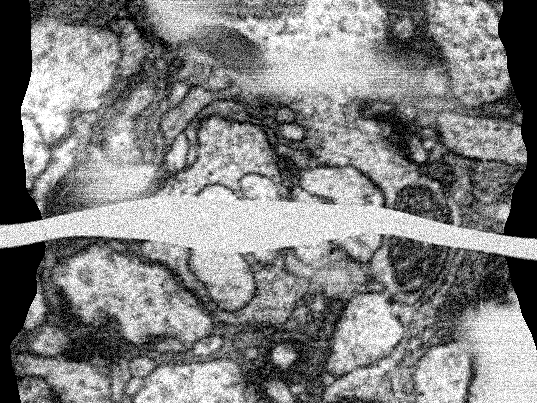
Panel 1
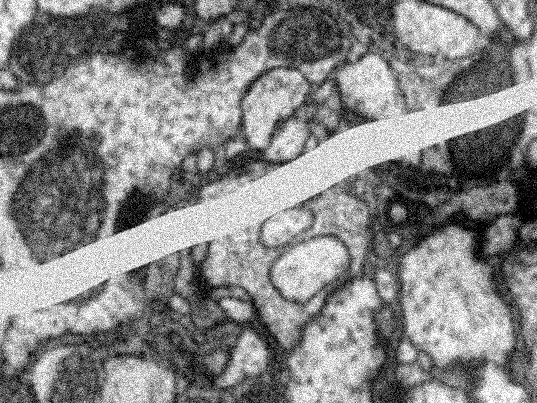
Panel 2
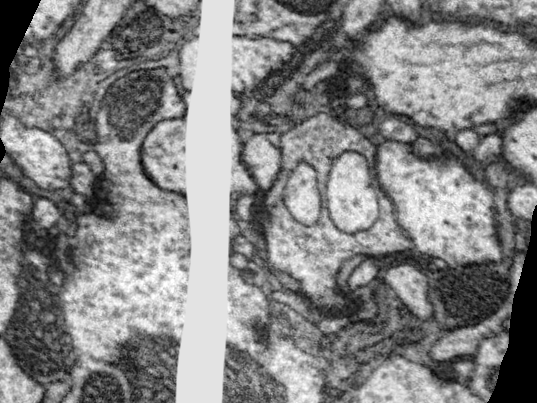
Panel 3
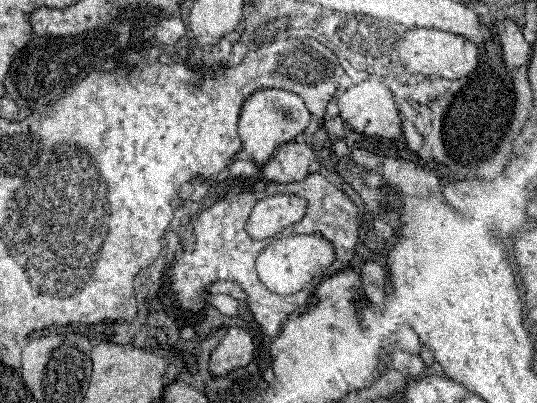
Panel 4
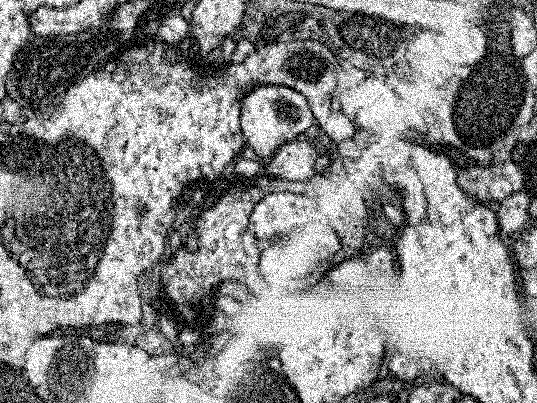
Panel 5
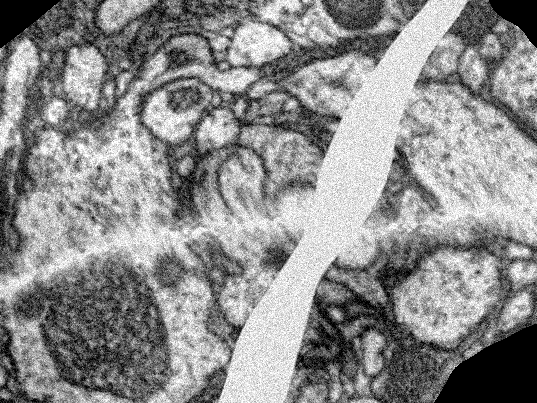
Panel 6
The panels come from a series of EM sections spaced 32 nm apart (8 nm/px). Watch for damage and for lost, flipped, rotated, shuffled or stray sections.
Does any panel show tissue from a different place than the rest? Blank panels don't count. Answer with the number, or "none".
none

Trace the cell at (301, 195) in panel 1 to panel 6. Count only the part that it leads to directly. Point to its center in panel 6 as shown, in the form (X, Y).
(218, 128)

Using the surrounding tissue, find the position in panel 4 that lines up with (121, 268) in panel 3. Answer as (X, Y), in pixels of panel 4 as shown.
(148, 118)

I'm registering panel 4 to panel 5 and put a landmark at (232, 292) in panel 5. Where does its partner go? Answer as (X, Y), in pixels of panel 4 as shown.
(229, 292)

